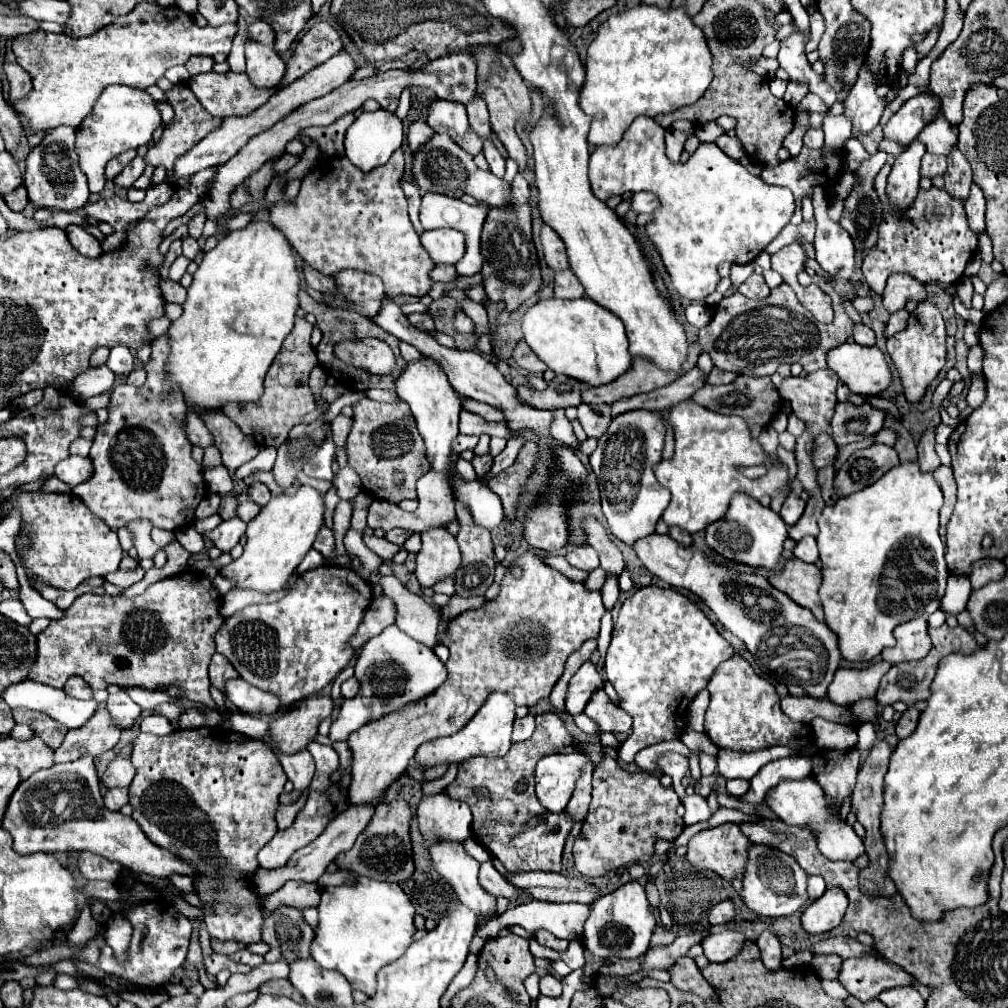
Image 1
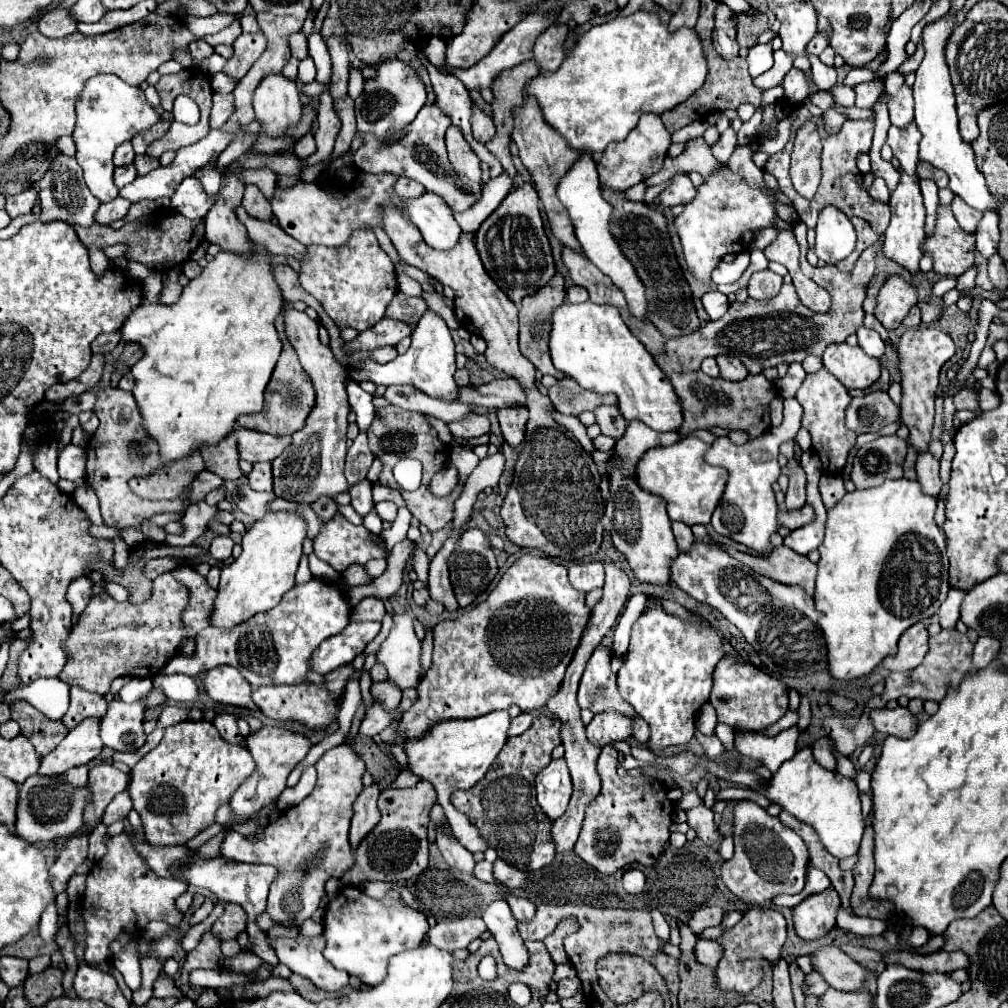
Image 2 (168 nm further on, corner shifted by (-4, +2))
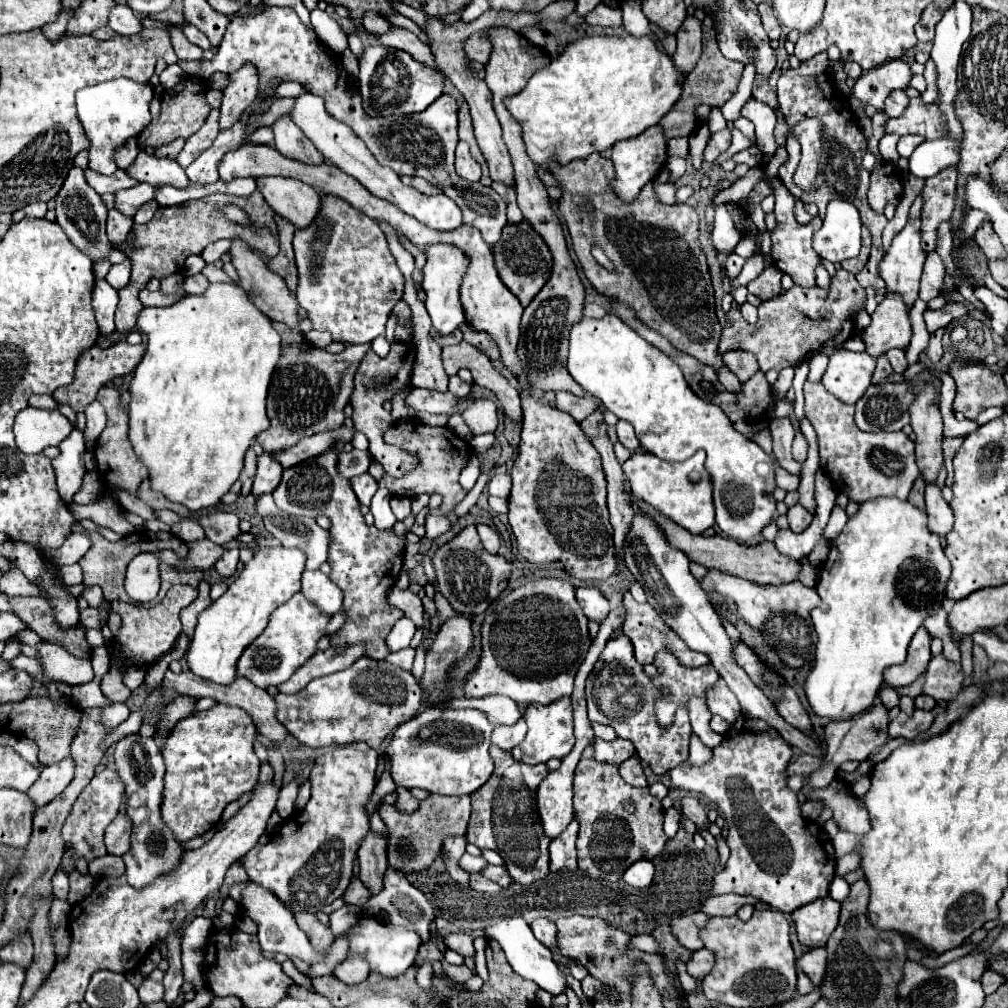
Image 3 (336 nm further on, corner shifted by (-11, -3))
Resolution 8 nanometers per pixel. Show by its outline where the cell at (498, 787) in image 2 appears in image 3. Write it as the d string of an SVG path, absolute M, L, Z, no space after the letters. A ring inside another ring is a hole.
M492 744L492 760L496 764L490 780L472 796L472 816L466 832L466 840L480 850L488 848L498 852L508 866L510 876L518 884L532 884L548 874L548 844L540 816L536 812L536 790L546 778L548 768L544 764L526 766L512 758L510 752L502 752Z

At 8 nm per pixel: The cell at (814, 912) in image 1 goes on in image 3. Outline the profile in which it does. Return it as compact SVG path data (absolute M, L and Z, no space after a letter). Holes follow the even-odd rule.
M830 896L810 902L802 908L796 908L792 912L792 920L796 924L796 936L800 944L810 948L824 946L828 936L838 926L838 914L840 914L840 904ZM814 932L818 932L818 936L814 936Z

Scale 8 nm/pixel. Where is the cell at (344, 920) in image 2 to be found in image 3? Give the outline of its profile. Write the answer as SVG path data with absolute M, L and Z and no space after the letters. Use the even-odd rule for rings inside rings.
M372 916L360 918L360 922L348 930L348 936L350 936L352 952L364 952L370 962L370 968L380 972L382 976L400 976L402 972L406 972L414 964L418 946L422 944L422 940L416 932L400 928L400 926L398 928L388 926L388 924L382 926L382 922Z

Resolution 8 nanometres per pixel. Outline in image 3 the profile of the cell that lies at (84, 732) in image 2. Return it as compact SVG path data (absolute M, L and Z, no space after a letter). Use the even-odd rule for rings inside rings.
M66 758L62 762L56 762L52 766L46 766L40 774L40 778L30 786L28 796L34 802L36 808L46 806L52 802L72 780L74 776L74 760Z

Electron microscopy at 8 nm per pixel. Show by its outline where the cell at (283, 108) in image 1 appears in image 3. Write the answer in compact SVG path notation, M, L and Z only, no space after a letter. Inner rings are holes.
M136 184L134 188L128 188L128 190L122 190L118 194L114 194L114 208L118 212L122 212L124 216L134 216L136 210L144 204L144 202L150 202L154 200L154 190L156 186L152 184Z

